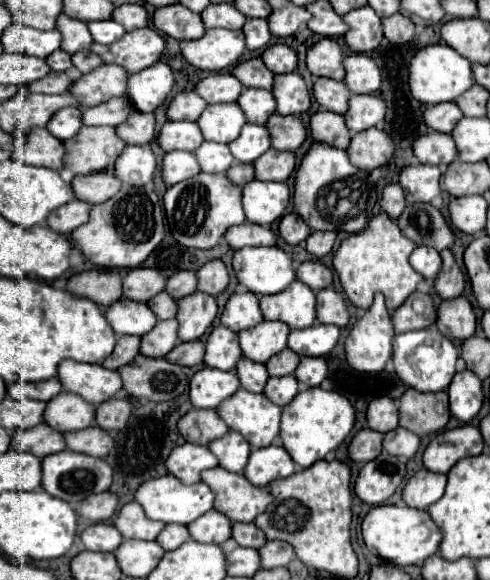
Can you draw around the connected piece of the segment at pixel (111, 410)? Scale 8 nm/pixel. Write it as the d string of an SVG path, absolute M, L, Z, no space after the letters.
M112 399L96 409L96 423L106 431L120 431L128 425L132 415L132 403L128 399Z

